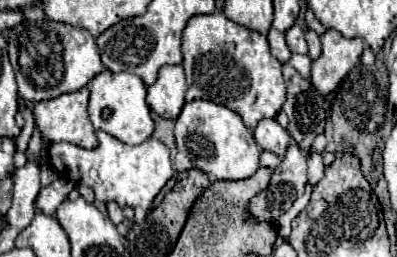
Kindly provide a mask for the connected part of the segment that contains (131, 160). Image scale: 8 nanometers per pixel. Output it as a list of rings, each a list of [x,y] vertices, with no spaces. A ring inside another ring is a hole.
[[[98,131],[96,135],[98,135],[98,147],[90,151],[72,143],[52,143],[48,147],[48,159],[54,171],[62,179],[68,179],[72,183],[84,181],[94,189],[96,199],[102,203],[116,201],[120,207],[132,207],[132,209],[142,207],[144,211],[148,211],[152,207],[154,197],[172,177],[168,147],[154,137],[146,139],[140,145],[126,145],[104,131]]]

